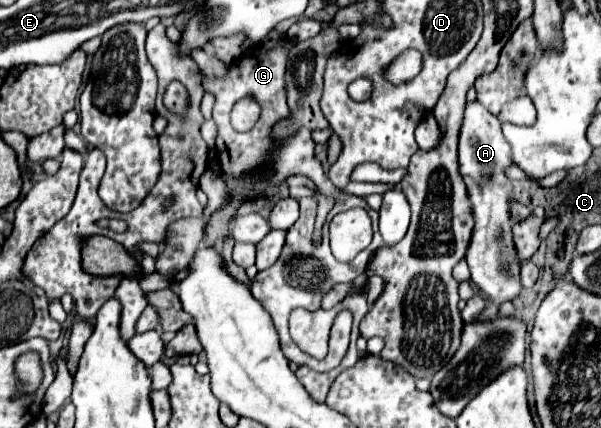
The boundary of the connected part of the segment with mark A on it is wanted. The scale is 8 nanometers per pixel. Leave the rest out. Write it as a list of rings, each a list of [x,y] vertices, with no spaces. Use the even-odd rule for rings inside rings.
[[[478,100],[466,102],[464,122],[458,136],[458,162],[460,176],[466,182],[468,198],[472,204],[474,230],[472,242],[466,252],[466,262],[472,272],[474,286],[486,294],[490,306],[486,306],[472,322],[494,322],[502,302],[512,302],[522,292],[520,280],[520,260],[512,236],[510,224],[510,200],[512,200],[512,182],[506,176],[506,168],[512,166],[510,144],[500,130],[500,120],[490,114]]]

